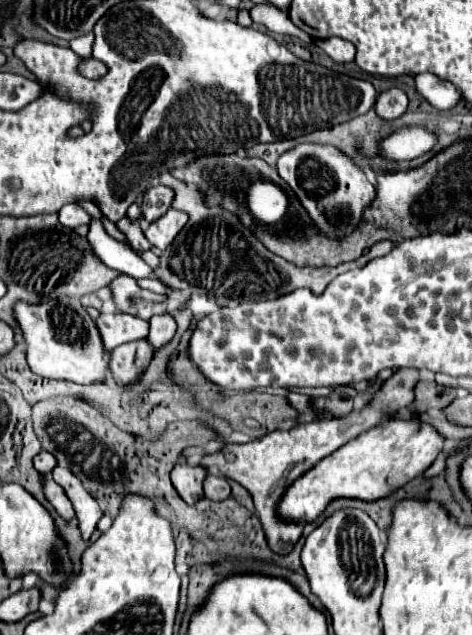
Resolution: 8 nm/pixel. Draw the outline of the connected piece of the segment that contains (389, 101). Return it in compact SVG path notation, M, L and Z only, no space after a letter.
M395 87L383 91L375 103L375 111L381 119L397 119L399 115L405 113L405 109L407 109L407 95Z

